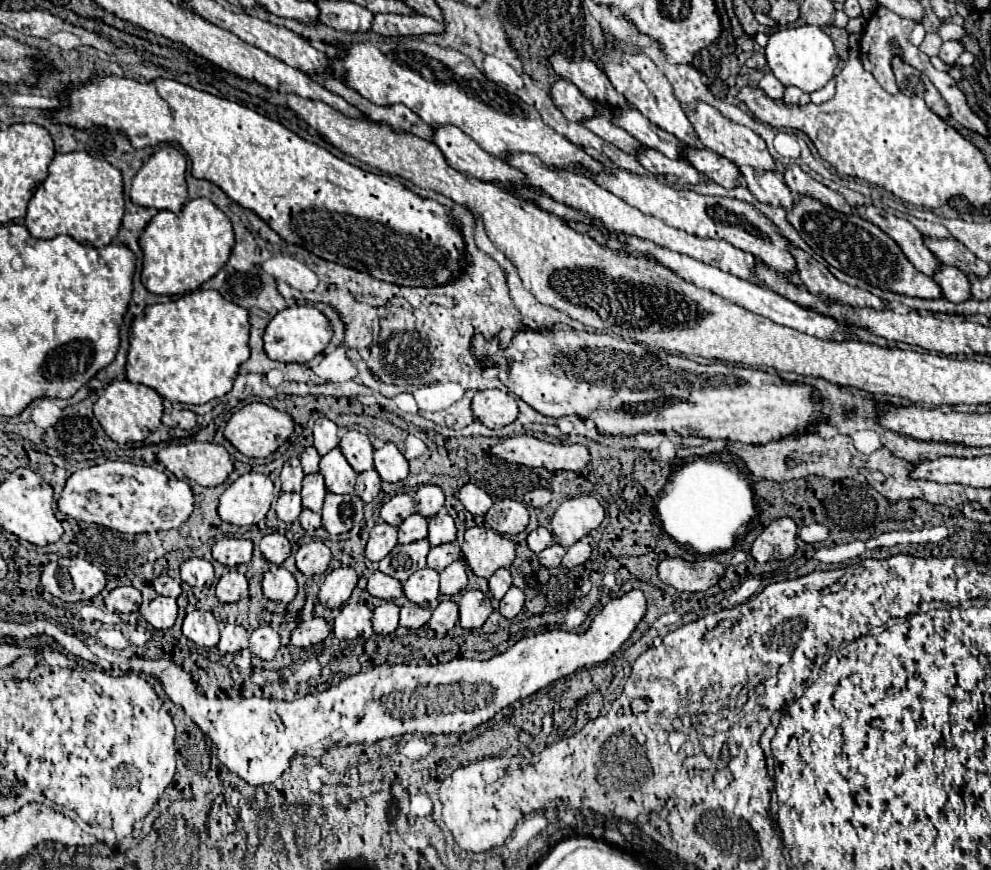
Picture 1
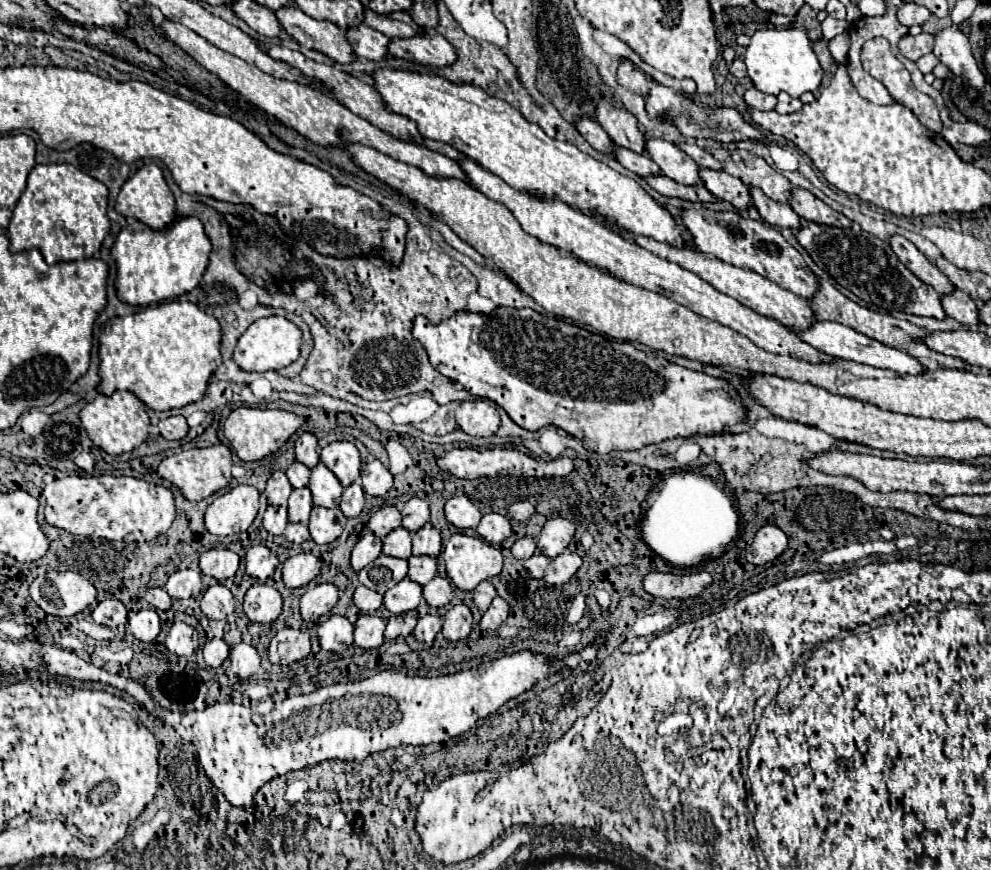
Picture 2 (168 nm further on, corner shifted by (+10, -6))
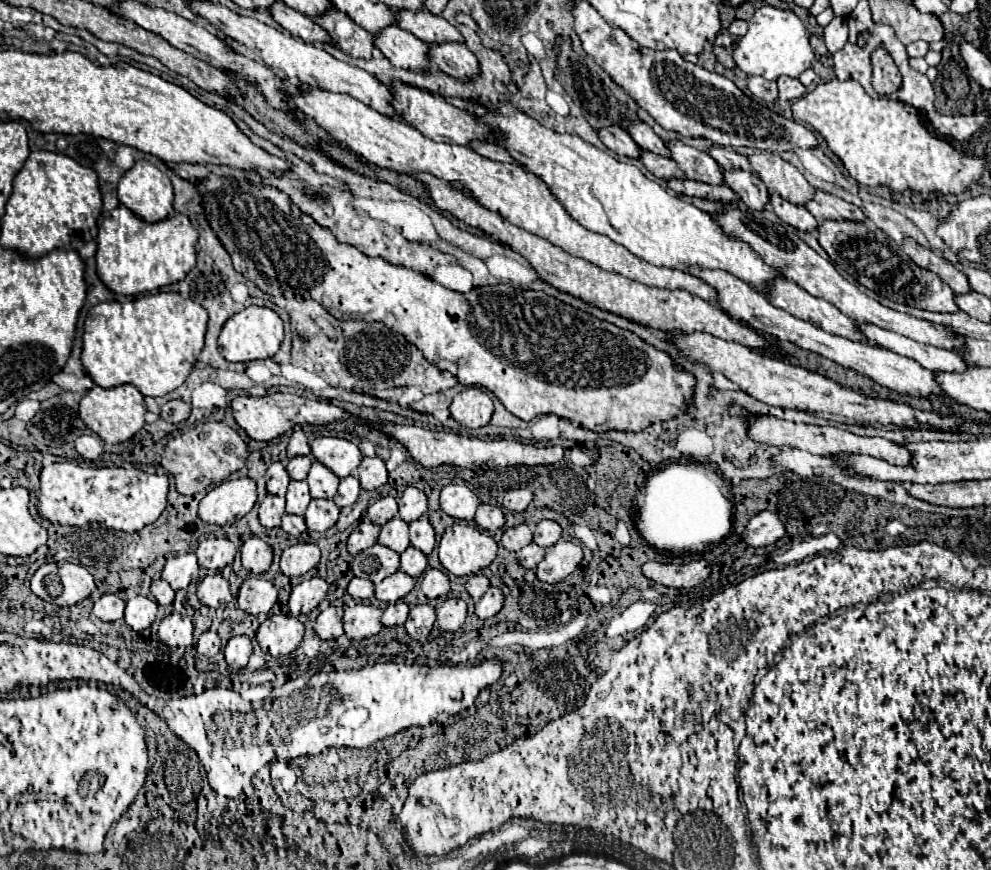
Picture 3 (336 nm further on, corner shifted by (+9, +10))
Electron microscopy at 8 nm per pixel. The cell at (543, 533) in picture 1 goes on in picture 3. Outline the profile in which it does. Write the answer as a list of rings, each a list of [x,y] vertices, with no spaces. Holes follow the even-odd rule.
[[[518,524],[514,528],[508,528],[500,540],[508,550],[518,552],[520,548],[524,548],[526,544],[532,542],[532,530],[528,524]]]

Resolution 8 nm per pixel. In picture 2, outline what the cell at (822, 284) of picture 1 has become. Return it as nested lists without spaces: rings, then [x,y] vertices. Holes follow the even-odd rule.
[[[821,280],[821,292],[817,292],[817,296],[811,300],[811,308],[813,312],[817,312],[817,318],[819,320],[835,320],[835,322],[841,322],[845,326],[851,326],[853,330],[869,336],[869,338],[875,338],[887,346],[893,346],[897,350],[905,350],[907,354],[915,356],[915,358],[927,358],[927,360],[935,360],[939,364],[939,368],[947,368],[947,370],[965,370],[969,368],[967,362],[963,362],[961,358],[955,358],[955,356],[945,356],[941,352],[935,352],[931,350],[923,338],[925,338],[925,332],[921,332],[919,326],[907,322],[907,320],[899,320],[891,314],[879,314],[879,312],[873,312],[869,308],[863,308],[855,302],[851,302],[847,296],[843,296],[839,290],[835,290],[829,282]]]

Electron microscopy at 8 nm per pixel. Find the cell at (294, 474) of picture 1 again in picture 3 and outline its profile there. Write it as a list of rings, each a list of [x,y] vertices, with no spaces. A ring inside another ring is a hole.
[[[274,462],[268,472],[268,494],[276,494],[276,496],[286,496],[286,488],[288,488],[288,482],[290,482],[290,476],[286,472],[286,468],[282,466],[282,462]]]

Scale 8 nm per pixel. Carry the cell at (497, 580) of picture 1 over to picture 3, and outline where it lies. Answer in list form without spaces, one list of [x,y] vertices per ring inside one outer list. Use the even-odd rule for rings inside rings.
[[[474,574],[466,582],[466,590],[474,598],[474,602],[478,602],[482,598],[482,594],[488,590],[488,586],[490,586],[490,580],[484,574]]]

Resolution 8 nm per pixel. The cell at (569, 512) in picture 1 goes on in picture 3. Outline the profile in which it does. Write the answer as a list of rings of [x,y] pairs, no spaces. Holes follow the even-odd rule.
[[[542,520],[542,522],[536,524],[534,542],[536,542],[538,546],[548,548],[548,546],[556,544],[556,542],[560,540],[560,536],[562,536],[562,528],[560,528],[558,522],[554,522],[554,520]]]

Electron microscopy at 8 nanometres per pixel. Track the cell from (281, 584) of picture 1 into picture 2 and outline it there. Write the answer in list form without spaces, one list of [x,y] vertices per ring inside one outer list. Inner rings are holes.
[[[255,582],[243,600],[243,612],[251,622],[269,624],[281,614],[281,594],[275,586],[265,582]]]

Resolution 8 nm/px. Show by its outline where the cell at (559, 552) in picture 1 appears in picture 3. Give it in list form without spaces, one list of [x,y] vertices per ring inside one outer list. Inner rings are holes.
[[[528,544],[528,546],[524,546],[522,550],[518,550],[516,552],[516,560],[524,566],[524,568],[536,568],[538,566],[538,562],[544,558],[544,554],[546,554],[546,550],[542,548],[542,546],[538,546],[538,544]]]

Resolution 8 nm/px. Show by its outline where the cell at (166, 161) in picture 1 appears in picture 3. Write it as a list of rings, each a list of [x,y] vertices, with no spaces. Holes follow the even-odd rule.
[[[138,160],[122,178],[118,184],[118,200],[130,208],[136,216],[140,216],[146,222],[160,222],[172,214],[172,202],[174,202],[174,188],[170,178],[158,170],[148,160]]]

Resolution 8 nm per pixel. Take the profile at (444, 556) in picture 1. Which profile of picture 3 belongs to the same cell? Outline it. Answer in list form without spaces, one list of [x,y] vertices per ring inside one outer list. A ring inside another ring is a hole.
[[[408,546],[402,554],[400,554],[400,570],[418,578],[428,566],[428,560],[426,560],[426,554],[424,552],[418,552],[418,548],[414,546]]]

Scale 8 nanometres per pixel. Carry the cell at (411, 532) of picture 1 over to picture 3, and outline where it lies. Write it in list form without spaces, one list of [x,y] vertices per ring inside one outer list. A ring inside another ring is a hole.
[[[394,518],[394,520],[388,520],[384,526],[382,526],[382,532],[380,532],[380,538],[378,538],[380,544],[396,550],[398,554],[402,554],[408,546],[410,546],[410,538],[408,538],[408,524],[402,520],[402,518]]]

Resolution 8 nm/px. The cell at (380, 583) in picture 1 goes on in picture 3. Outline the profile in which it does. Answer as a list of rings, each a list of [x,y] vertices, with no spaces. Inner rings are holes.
[[[352,578],[348,584],[348,594],[356,600],[372,600],[374,598],[374,584],[366,578]]]

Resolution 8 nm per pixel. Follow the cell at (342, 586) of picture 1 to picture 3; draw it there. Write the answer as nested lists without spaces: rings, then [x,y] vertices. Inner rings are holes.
[[[310,578],[310,580],[304,580],[300,582],[298,586],[292,588],[292,594],[290,594],[290,600],[288,600],[288,608],[290,608],[290,614],[298,616],[298,614],[308,614],[312,612],[328,594],[328,582],[324,578]]]

